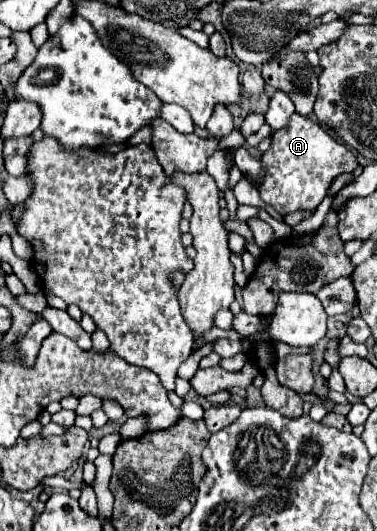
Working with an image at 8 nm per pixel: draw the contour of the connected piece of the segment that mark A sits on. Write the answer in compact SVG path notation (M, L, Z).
M293 114L287 128L275 130L271 134L271 146L263 154L261 164L265 168L265 176L259 184L261 200L275 208L281 216L295 210L313 210L321 204L327 194L327 188L333 178L345 172L353 172L359 162L347 146L339 144L333 136L329 136L317 122L307 116Z

